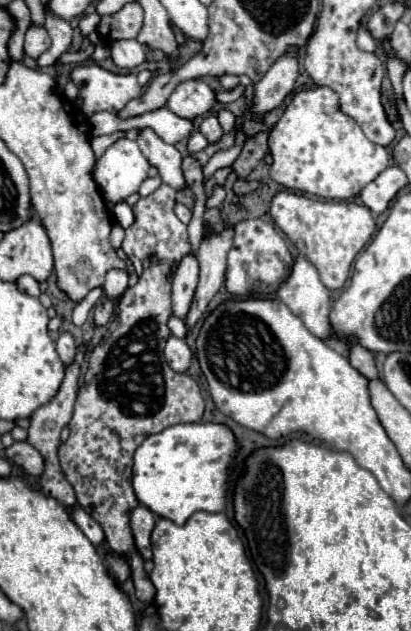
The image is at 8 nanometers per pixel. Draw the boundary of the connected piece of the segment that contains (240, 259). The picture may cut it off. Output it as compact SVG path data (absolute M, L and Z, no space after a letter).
M263 219L239 221L233 227L235 227L235 239L233 239L233 247L229 251L225 289L237 297L247 297L251 293L257 293L257 295L277 293L277 289L283 285L283 281L287 281L287 277L291 275L293 255L289 251L289 245L277 233L275 225L267 223Z

